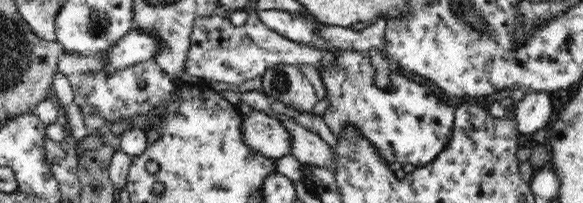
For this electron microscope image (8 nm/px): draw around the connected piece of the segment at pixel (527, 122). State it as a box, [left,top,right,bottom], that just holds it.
[514,93,554,134]

